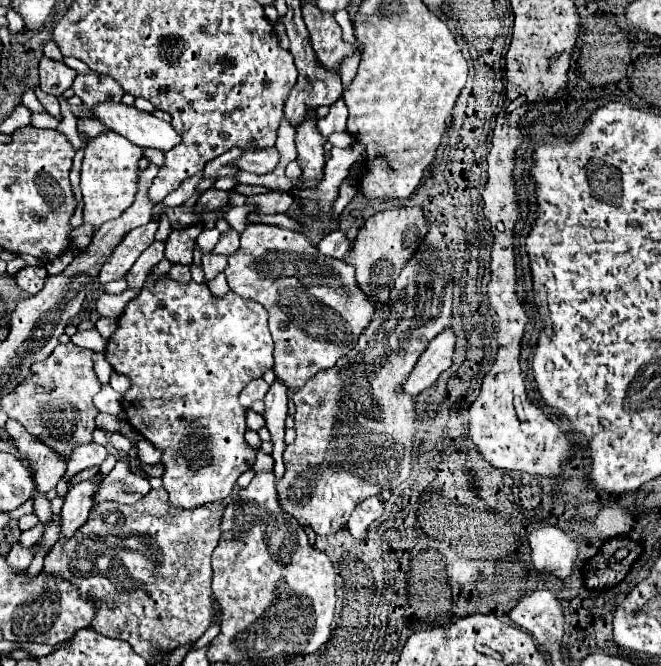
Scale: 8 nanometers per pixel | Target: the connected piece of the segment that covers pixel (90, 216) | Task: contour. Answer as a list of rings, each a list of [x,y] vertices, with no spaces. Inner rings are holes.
[[[105,131],[85,145],[85,157],[81,169],[85,223],[91,223],[93,227],[101,227],[101,223],[109,219],[117,219],[127,207],[133,205],[137,193],[141,157],[143,157],[143,149],[135,147],[125,137],[113,131]]]

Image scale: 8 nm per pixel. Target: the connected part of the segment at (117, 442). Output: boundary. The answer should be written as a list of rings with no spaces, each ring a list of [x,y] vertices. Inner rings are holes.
[[[118,432],[111,433],[109,440],[111,444],[114,446],[114,448],[118,451],[123,450],[125,452],[129,452],[129,450],[132,448],[131,441],[129,441],[128,438],[126,438]]]

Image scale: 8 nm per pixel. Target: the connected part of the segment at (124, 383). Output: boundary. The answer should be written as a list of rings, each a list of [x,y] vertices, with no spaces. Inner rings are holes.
[[[113,371],[113,373],[111,373],[111,387],[113,387],[115,391],[119,391],[121,395],[125,395],[125,393],[129,391],[129,387],[131,387],[131,381],[129,381],[129,377]]]

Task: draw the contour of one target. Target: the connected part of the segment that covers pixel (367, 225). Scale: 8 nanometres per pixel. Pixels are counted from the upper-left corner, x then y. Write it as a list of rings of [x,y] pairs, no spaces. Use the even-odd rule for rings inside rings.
[[[391,207],[391,209],[375,213],[363,223],[357,243],[347,253],[345,261],[357,269],[359,287],[371,299],[375,299],[379,307],[381,303],[385,303],[385,299],[389,299],[389,289],[393,287],[393,281],[397,279],[401,267],[405,267],[409,255],[417,251],[427,231],[429,231],[429,223],[421,207]]]

